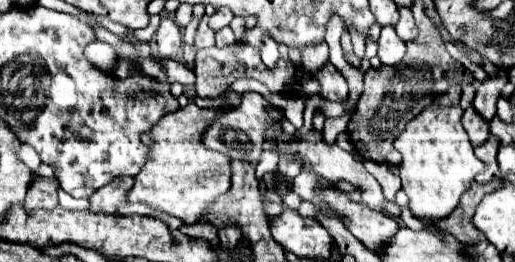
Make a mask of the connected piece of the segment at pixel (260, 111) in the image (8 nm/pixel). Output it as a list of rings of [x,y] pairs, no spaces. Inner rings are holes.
[[[257,92],[241,94],[241,102],[233,108],[227,108],[223,114],[219,114],[215,118],[215,122],[205,130],[203,144],[207,144],[209,148],[217,148],[217,150],[221,148],[221,152],[225,152],[229,158],[247,160],[247,162],[253,162],[253,164],[259,162],[261,152],[263,152],[263,132],[265,132],[267,126],[275,124],[267,114],[265,104],[267,104],[267,100]],[[227,132],[231,132],[233,136],[227,138]]]

